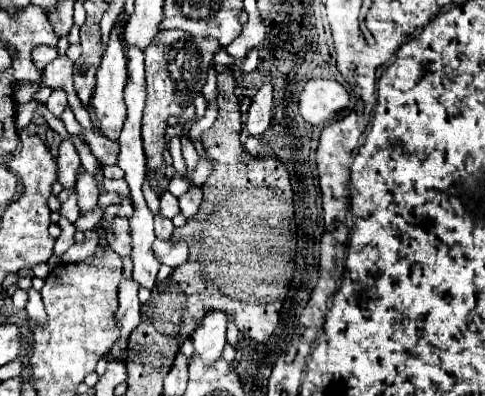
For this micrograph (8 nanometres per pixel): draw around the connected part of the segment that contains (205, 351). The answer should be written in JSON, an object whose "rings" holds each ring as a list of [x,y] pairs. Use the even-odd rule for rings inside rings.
{"rings":[[[210,311],[198,325],[192,341],[194,353],[200,355],[204,365],[214,365],[226,347],[226,315]]]}

